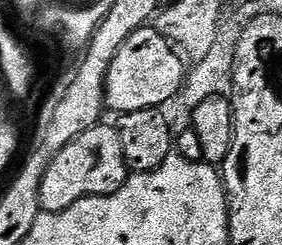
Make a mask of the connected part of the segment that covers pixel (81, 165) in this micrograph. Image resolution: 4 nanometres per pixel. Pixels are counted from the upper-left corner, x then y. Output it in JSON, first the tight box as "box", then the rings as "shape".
{"box":[40,122,130,212],"shape":[[[101,122],[83,132],[48,164],[40,183],[40,207],[46,212],[61,212],[82,198],[112,196],[130,175],[128,163],[122,154],[122,138],[119,131],[115,127],[111,128],[108,122]]]}

